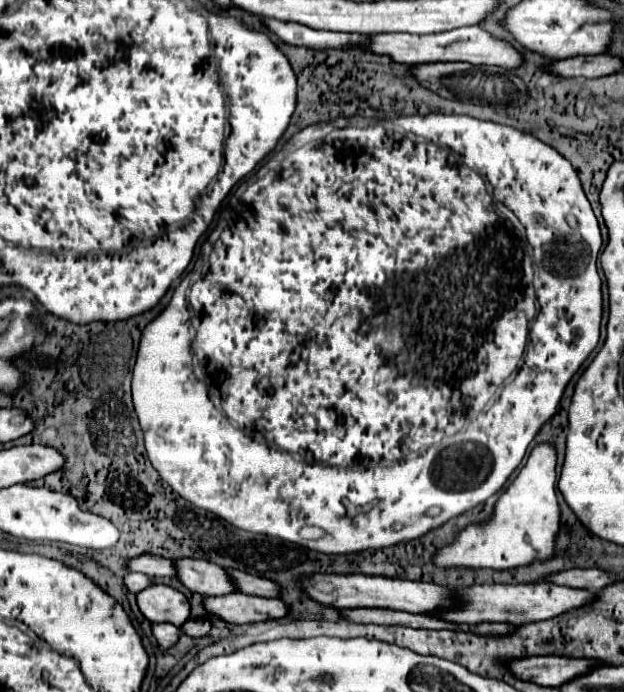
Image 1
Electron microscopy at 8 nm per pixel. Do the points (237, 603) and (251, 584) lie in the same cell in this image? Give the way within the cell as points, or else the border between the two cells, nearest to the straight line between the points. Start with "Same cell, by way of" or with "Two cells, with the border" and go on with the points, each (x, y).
Two cells, with the border (238, 592), (243, 592), (247, 595), (256, 595), (259, 597), (266, 598), (281, 598)

